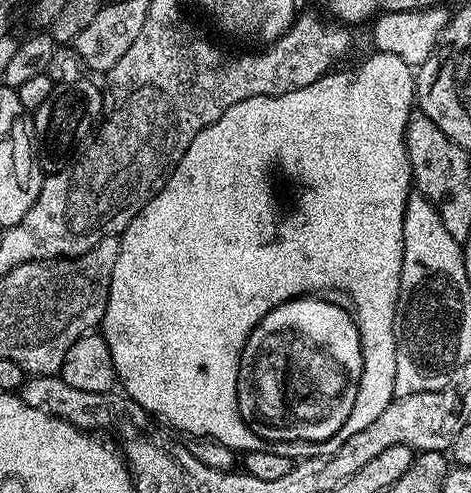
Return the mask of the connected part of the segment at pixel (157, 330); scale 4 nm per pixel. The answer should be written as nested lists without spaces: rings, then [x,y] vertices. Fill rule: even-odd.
[[[378,51],[371,59],[363,61],[359,67],[351,71],[331,70],[321,75],[312,85],[304,85],[304,89],[292,89],[283,95],[268,97],[248,97],[248,101],[240,101],[240,105],[231,105],[215,123],[208,125],[188,145],[184,157],[174,166],[174,171],[166,179],[166,184],[151,195],[150,200],[142,207],[120,238],[120,257],[116,257],[116,269],[112,269],[108,305],[100,324],[100,334],[106,339],[108,349],[112,349],[114,374],[121,390],[132,397],[151,416],[159,420],[167,419],[178,431],[187,431],[190,437],[215,439],[228,445],[235,453],[251,451],[268,451],[280,453],[280,457],[292,460],[308,457],[326,457],[336,453],[352,433],[360,433],[360,429],[372,425],[384,409],[396,396],[396,337],[394,336],[394,318],[396,317],[396,301],[402,276],[402,250],[404,249],[404,213],[406,200],[412,194],[412,176],[410,162],[406,152],[406,122],[410,119],[412,108],[416,103],[415,72],[400,57],[392,57],[392,53]],[[335,287],[343,291],[354,303],[362,303],[362,319],[360,315],[360,334],[362,336],[362,376],[358,382],[356,401],[352,405],[352,413],[348,413],[348,421],[336,433],[327,439],[313,443],[307,439],[297,439],[291,443],[283,443],[261,439],[252,429],[246,426],[242,414],[238,412],[238,362],[242,356],[244,345],[257,325],[270,311],[277,309],[290,299],[313,296],[315,293],[330,293]]]

